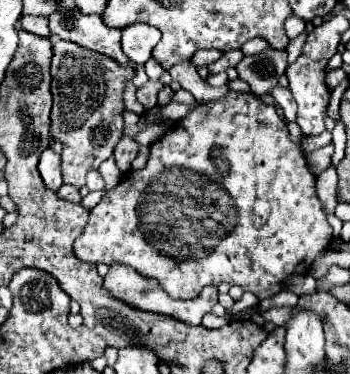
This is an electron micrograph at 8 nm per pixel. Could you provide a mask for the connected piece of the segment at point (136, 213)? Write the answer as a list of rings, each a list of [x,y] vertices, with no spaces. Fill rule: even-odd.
[[[229,91],[221,101],[215,103],[203,103],[197,105],[187,117],[179,119],[173,123],[173,127],[151,145],[151,155],[149,161],[143,169],[139,171],[129,171],[123,175],[121,183],[113,187],[91,211],[89,211],[89,221],[83,229],[83,235],[75,239],[73,243],[73,253],[77,259],[85,263],[123,263],[139,271],[141,275],[147,275],[151,279],[157,279],[159,285],[173,297],[173,299],[193,299],[201,287],[205,285],[219,285],[219,283],[229,283],[229,285],[239,285],[243,291],[249,291],[257,295],[259,299],[273,297],[275,293],[281,291],[281,285],[285,283],[287,277],[291,275],[303,275],[309,273],[311,263],[315,257],[325,251],[331,243],[331,225],[327,223],[327,215],[321,209],[321,201],[317,199],[315,193],[315,175],[311,175],[305,155],[301,151],[299,143],[293,143],[289,139],[285,121],[277,115],[273,105],[265,105],[253,95],[243,95]]]

